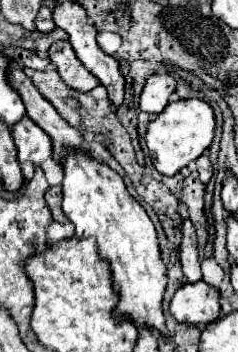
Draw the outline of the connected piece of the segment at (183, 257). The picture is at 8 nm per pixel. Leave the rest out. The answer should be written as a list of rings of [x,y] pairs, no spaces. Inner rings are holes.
[[[184,220],[184,228],[182,228],[182,244],[180,244],[180,262],[182,262],[182,270],[188,282],[198,282],[202,280],[202,272],[200,272],[200,260],[198,260],[198,238],[196,238],[196,230],[192,226],[190,220]]]

